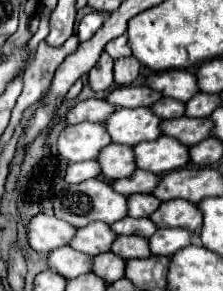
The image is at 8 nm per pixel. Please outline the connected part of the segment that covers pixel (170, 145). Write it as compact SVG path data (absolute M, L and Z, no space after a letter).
M159 136L151 142L139 142L133 146L133 152L137 168L157 176L183 168L189 162L189 148L181 146L181 142L169 136Z

